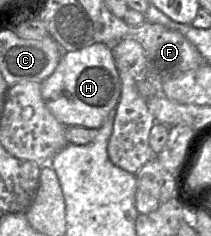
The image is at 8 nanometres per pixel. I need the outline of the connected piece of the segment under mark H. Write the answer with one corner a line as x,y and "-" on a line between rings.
92,44
71,52
64,52
54,72
41,82
41,96
52,115
64,126
99,129
109,113
116,108
121,95
121,79
110,47

